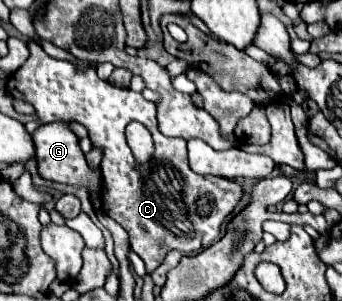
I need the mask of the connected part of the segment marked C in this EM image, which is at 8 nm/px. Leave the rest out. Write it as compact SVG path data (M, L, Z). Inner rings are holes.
M27 41L29 47L29 59L17 69L17 91L21 97L35 107L35 115L39 123L49 123L49 121L77 121L83 123L89 129L89 137L93 145L103 147L103 161L101 161L101 171L103 171L103 187L105 187L105 199L109 203L109 217L113 217L127 233L131 241L131 249L145 261L147 273L157 269L165 255L171 249L179 249L181 253L199 253L211 245L219 237L219 227L223 225L225 217L235 209L235 205L241 199L243 189L225 177L215 177L215 175L197 175L189 169L187 163L187 141L181 137L165 137L157 129L157 119L155 119L155 103L143 99L141 93L135 93L131 89L121 89L111 85L109 81L103 81L97 77L97 69L91 65L87 69L77 69L71 61L59 61L49 57L37 41ZM129 121L139 121L143 123L155 141L155 155L149 163L141 165L135 169L135 159L133 153L125 141L125 125Z

